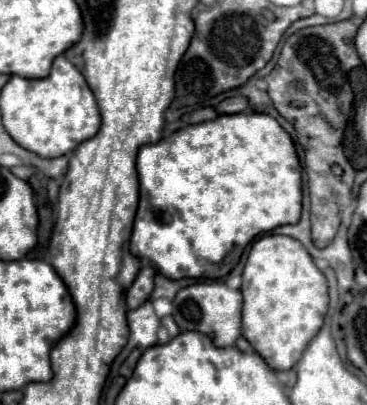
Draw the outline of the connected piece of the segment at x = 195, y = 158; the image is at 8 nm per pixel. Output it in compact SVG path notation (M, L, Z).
M266 113L218 115L212 121L186 125L154 145L138 151L140 205L130 239L130 251L150 259L168 279L220 279L240 261L244 247L260 233L298 223L302 211L302 165L290 135Z

